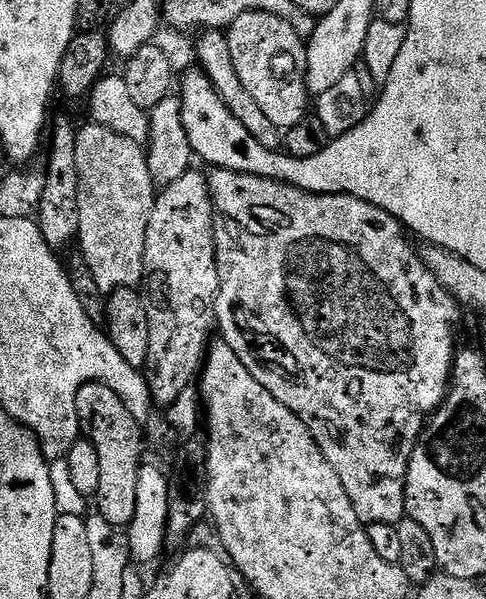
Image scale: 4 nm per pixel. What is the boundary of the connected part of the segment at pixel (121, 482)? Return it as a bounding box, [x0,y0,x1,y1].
[75,382,146,528]

